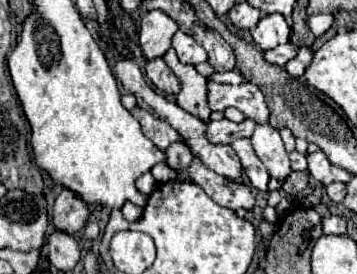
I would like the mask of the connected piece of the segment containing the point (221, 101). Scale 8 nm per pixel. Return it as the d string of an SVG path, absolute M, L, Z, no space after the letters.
M209 82L209 106L211 106L211 110L225 112L225 108L229 108L229 106L237 108L239 100L245 104L245 96L249 98L249 94L253 94L253 90L249 90L249 86L255 86L255 84L247 82L241 86L231 86L231 84Z

